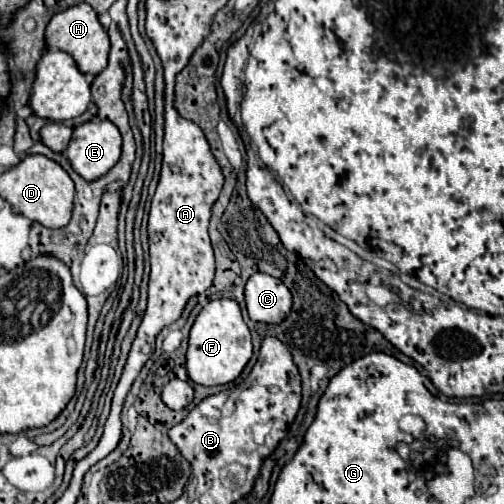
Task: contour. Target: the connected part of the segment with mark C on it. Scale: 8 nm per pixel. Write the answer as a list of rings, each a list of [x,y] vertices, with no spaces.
[[[255,273],[245,287],[245,301],[251,321],[281,323],[291,313],[293,297],[281,279],[267,273]]]

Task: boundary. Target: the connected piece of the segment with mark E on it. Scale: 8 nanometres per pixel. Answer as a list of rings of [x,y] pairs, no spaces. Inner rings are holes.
[[[91,119],[75,127],[65,155],[83,179],[95,181],[119,161],[121,133],[111,121]]]

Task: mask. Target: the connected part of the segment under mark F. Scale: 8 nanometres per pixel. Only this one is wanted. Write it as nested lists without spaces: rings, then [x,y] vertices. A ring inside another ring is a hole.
[[[213,299],[197,315],[187,349],[187,373],[193,383],[199,385],[227,385],[233,383],[253,357],[251,333],[243,321],[243,313],[233,299]]]

